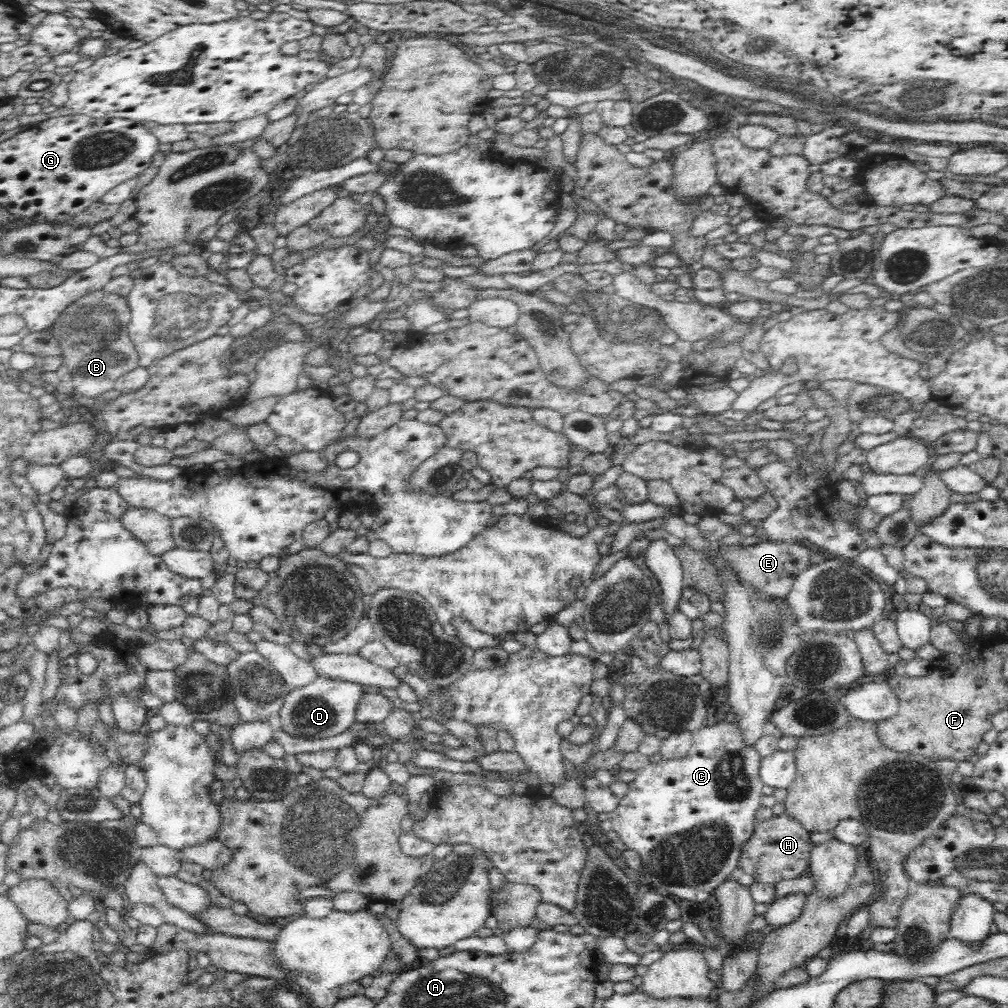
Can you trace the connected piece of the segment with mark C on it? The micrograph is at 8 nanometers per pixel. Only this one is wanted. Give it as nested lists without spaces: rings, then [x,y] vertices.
[[[722,721],[696,730],[691,750],[682,759],[661,759],[636,771],[636,778],[628,784],[629,790],[620,797],[619,806],[609,820],[626,848],[640,856],[644,876],[650,884],[682,900],[704,902],[719,884],[738,873],[742,846],[752,836],[754,816],[762,808],[760,800],[765,785],[759,776],[761,760],[755,747],[746,747],[740,741],[740,733],[734,733],[734,724]]]

